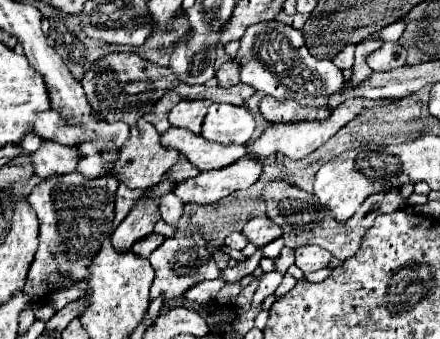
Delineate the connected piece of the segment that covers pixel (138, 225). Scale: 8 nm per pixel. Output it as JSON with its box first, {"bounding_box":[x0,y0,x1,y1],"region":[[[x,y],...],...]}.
{"bounding_box":[111,178,175,250],"region":[[[165,178],[163,182],[159,182],[157,186],[153,186],[151,190],[145,192],[147,198],[139,200],[137,206],[131,210],[131,214],[115,228],[115,232],[111,236],[111,244],[115,246],[115,250],[131,250],[131,246],[139,238],[153,234],[153,226],[161,216],[157,210],[157,200],[163,194],[171,192],[173,188],[175,188],[175,182]]]}

